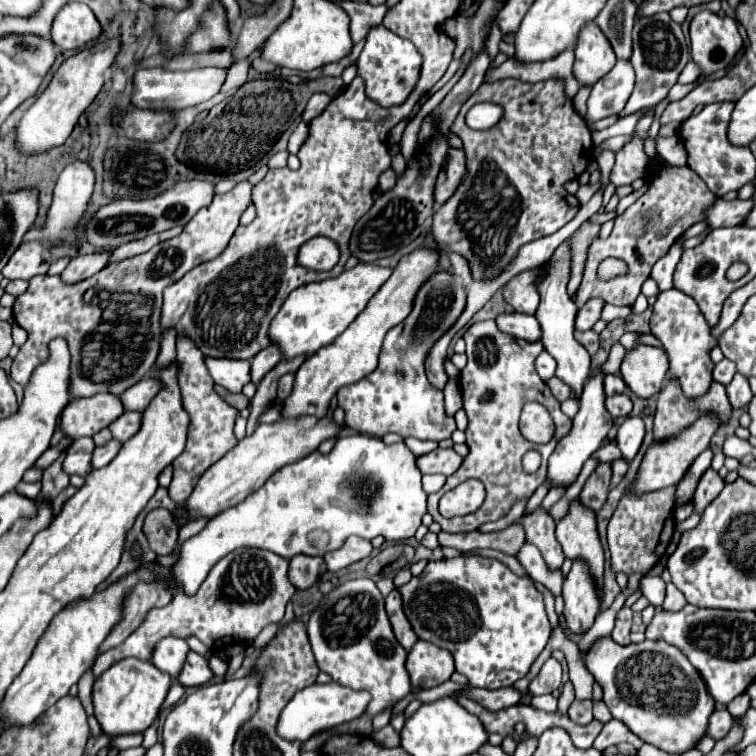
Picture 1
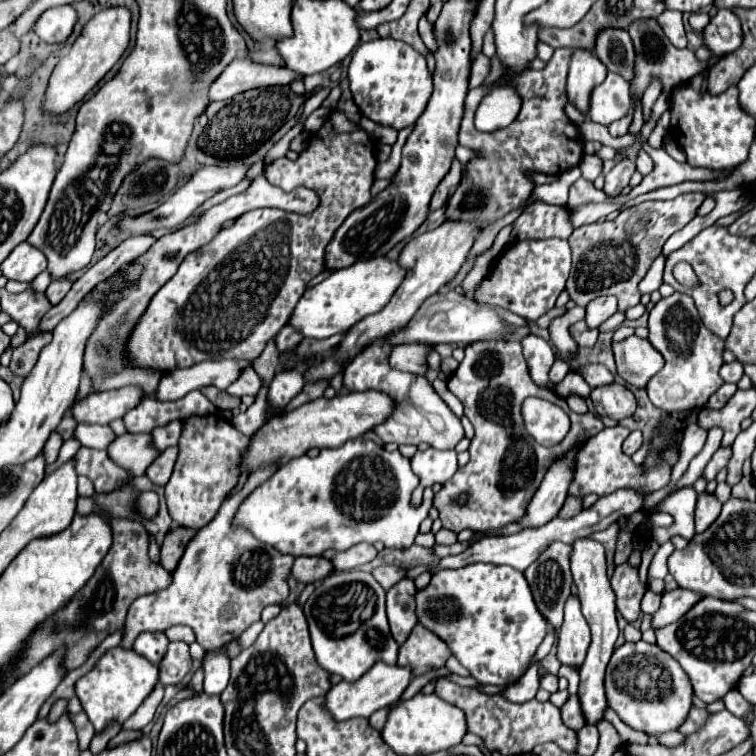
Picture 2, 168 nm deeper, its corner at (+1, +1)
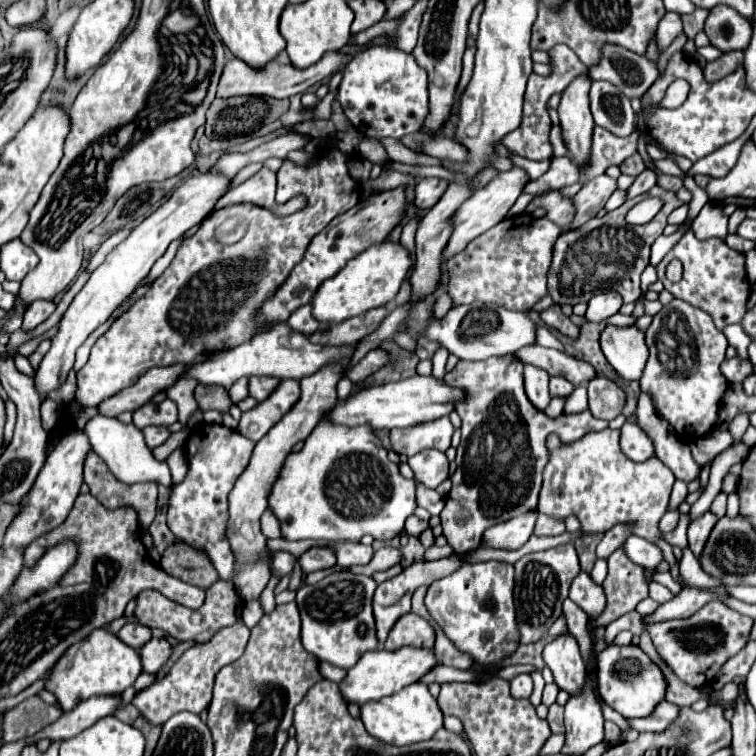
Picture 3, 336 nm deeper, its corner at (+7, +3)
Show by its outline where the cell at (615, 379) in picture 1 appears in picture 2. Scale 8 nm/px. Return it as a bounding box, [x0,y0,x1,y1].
[578,364,614,388]

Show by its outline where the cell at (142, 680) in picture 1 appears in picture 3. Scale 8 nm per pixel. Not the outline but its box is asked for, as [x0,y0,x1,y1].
[44,630,142,710]

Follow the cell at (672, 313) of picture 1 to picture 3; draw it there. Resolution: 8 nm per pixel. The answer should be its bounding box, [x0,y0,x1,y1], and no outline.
[640,298,728,442]

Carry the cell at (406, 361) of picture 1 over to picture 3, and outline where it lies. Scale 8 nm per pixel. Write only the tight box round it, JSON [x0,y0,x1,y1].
[390,416,452,456]

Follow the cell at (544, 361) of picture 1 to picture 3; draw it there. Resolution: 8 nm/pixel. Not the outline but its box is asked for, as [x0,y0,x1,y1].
[550,376,574,398]

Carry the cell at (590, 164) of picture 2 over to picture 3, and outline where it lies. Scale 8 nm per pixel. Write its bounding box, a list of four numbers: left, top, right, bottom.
[582,126,638,182]

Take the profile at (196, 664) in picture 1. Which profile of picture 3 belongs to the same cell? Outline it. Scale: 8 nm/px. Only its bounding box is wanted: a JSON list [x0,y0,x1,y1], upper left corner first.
[138,638,172,674]

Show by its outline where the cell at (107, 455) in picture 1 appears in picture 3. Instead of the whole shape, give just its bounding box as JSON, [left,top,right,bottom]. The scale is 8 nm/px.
[142,426,170,448]

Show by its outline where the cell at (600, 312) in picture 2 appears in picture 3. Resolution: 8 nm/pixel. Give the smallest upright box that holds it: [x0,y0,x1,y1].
[586,292,622,322]

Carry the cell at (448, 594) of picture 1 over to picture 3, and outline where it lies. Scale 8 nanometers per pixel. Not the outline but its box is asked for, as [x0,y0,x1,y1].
[426,562,518,666]

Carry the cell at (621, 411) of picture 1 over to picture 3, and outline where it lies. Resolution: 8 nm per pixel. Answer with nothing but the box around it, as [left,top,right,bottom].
[588,376,624,420]

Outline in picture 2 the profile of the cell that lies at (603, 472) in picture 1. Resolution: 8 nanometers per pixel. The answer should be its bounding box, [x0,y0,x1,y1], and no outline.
[558,496,582,518]

